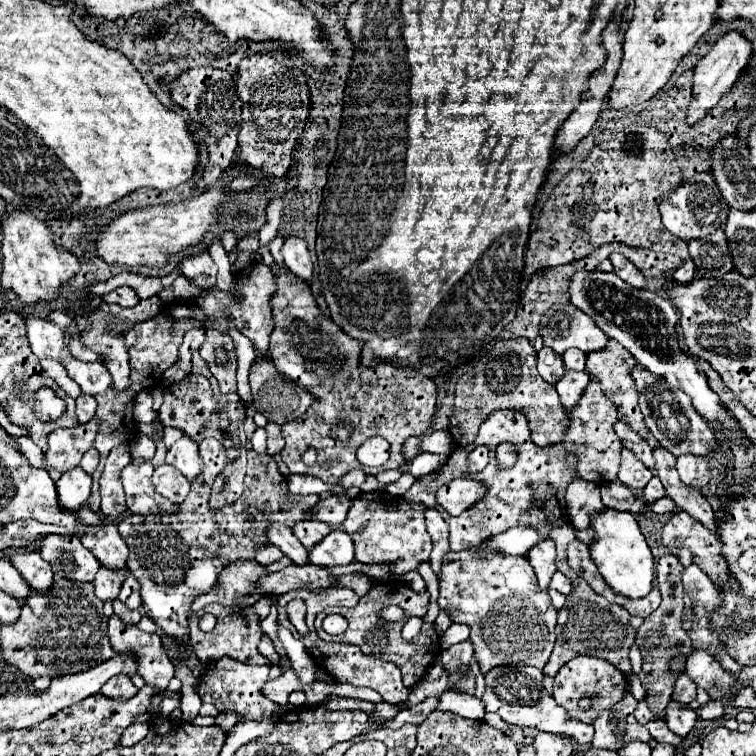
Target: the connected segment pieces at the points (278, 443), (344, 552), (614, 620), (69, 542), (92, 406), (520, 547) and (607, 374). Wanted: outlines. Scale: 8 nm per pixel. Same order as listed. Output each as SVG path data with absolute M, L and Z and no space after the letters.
M267 423L265 431L267 431L267 453L269 455L279 453L285 447L285 439L283 439L283 433L281 433L281 425Z
M335 529L331 531L323 543L317 543L315 547L311 547L309 551L309 563L317 565L317 567L333 567L333 565L347 565L355 561L353 557L353 541L351 537L341 531Z
M569 521L555 525L555 529L551 529L549 533L551 539L555 539L557 547L559 547L559 555L557 555L557 569L561 573L565 573L571 579L571 593L567 595L565 605L559 609L559 617L557 617L557 643L555 649L543 669L545 677L555 677L557 671L571 661L577 655L593 655L593 657L601 657L607 659L609 663L615 663L625 675L631 673L631 661L629 661L629 645L635 641L635 629L629 625L629 611L609 603L605 597L601 597L599 593L595 593L591 587L587 587L587 583L575 575L569 565L567 559L563 557L565 547L569 545L571 539L575 539L575 529Z
M43 535L39 551L53 573L73 581L93 581L101 565L99 559L71 535Z
M81 393L75 401L77 401L77 417L79 417L79 423L87 423L89 419L95 417L97 403L95 403L95 397L93 395Z
M517 525L491 537L491 543L493 543L493 549L499 551L501 547L501 551L507 555L525 555L539 539L541 539L541 533L533 525Z
M609 339L607 347L603 351L593 351L593 353L587 353L587 371L591 375L595 375L599 381L601 381L601 387L603 387L603 393L609 395L615 405L617 405L617 411L619 411L619 419L627 421L631 425L631 429L635 429L643 439L647 439L647 427L643 423L643 415L639 411L639 403L637 403L637 389L635 389L635 381L633 377L629 375L629 371L637 365L635 357L629 355L627 349L623 349L615 339Z

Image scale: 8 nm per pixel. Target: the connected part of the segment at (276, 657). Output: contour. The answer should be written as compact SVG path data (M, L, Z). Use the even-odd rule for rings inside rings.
M265 633L261 635L261 641L259 641L259 653L261 653L263 657L267 657L267 659L271 661L271 665L281 665L281 661L283 661L283 655L277 653L271 637L265 635Z

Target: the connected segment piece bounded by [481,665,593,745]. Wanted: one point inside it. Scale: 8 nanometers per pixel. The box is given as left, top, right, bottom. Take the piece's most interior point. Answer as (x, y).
(516, 694)

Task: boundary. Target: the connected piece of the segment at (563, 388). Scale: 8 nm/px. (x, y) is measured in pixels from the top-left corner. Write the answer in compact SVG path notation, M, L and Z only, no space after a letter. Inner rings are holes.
M565 371L563 379L559 379L559 383L555 383L555 389L561 397L561 403L563 403L565 411L579 401L587 383L589 383L587 371Z

